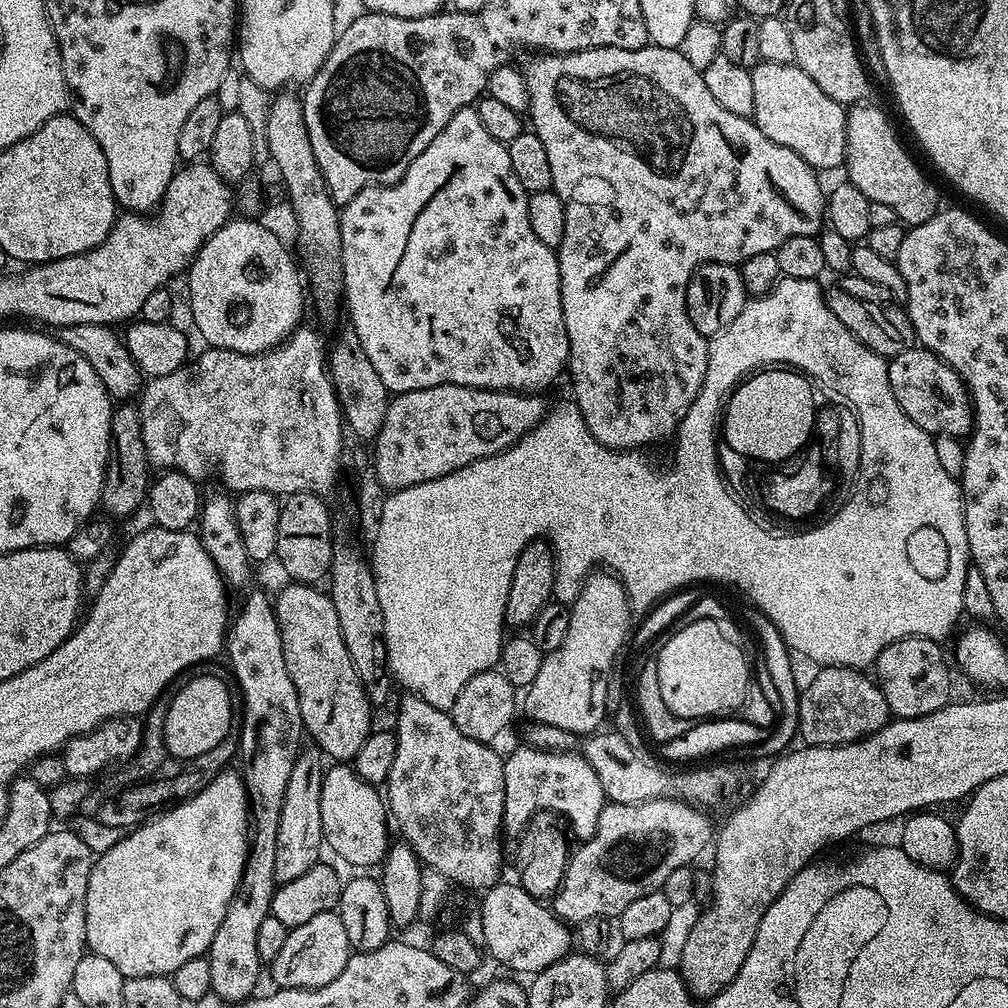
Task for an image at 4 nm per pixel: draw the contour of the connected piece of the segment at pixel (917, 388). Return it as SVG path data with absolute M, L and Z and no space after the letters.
M913 346L902 354L888 360L888 373L890 374L890 390L894 390L894 398L898 398L898 406L906 410L906 418L918 422L922 430L931 432L933 437L954 436L964 438L972 431L972 397L968 395L968 387L960 373L955 372L947 362L938 358L929 348Z

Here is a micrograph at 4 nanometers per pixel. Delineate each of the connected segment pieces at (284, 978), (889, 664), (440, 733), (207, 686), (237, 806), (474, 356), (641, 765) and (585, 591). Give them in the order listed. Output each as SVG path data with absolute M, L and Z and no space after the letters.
M333 910L317 914L310 922L291 929L278 958L270 961L273 985L276 988L317 988L334 982L346 966L350 949L346 938L346 926L342 926L339 911Z
M911 636L890 642L890 646L878 654L874 665L874 680L880 685L893 717L901 720L922 718L926 714L934 714L934 710L942 710L953 699L952 676L948 673L950 660L944 657L940 647L937 641L930 638Z
M411 694L401 697L394 725L394 766L390 766L386 781L387 811L395 827L396 824L400 827L400 832L404 835L401 836L403 841L416 851L421 865L438 870L453 885L461 884L464 888L480 888L479 890L493 888L502 880L500 844L496 841L502 836L506 798L506 778L501 753L496 753L495 747L480 744L474 738L466 738L462 730L454 726L451 715L438 710L438 706L430 706L430 702Z
M193 675L186 686L175 689L171 694L172 701L163 715L166 718L164 745L173 761L191 762L198 758L198 754L214 750L214 746L218 746L218 742L222 742L222 738L233 731L232 696L218 677Z
M225 770L218 773L217 776L211 777L207 781L209 784L201 792L193 791L191 795L181 799L175 806L161 811L155 818L133 827L128 836L122 838L116 846L111 846L110 850L95 857L90 882L86 890L86 944L91 951L114 962L114 966L118 966L118 970L125 978L171 977L172 973L178 970L178 966L190 962L190 958L204 956L210 942L214 942L214 934L218 934L218 926L222 926L222 918L226 918L226 906L230 906L230 902L238 890L238 882L242 878L244 864L248 861L250 843L248 790L244 787L243 775L239 771L232 771Z
M470 107L458 110L458 114L454 114L454 118L450 118L450 122L446 122L442 134L438 134L438 138L434 138L434 142L430 142L430 146L426 146L426 150L422 150L422 154L418 154L418 158L414 158L414 162L410 162L410 166L399 184L364 188L351 202L343 205L340 214L340 237L342 238L340 265L344 267L343 299L346 301L346 316L348 312L349 318L352 319L349 320L350 327L358 334L358 342L362 342L362 350L366 350L366 358L370 358L370 363L374 366L374 370L378 370L378 378L382 378L382 382L388 387L389 393L399 394L401 392L409 392L410 390L426 390L430 386L457 384L458 386L466 386L467 388L489 388L495 392L540 394L545 391L543 388L550 387L559 376L562 376L568 363L568 339L566 338L566 322L562 318L560 263L556 261L556 252L550 246L546 246L546 242L538 242L538 237L535 236L534 230L530 230L530 214L528 213L529 195L529 192L522 186L522 182L518 182L513 168L510 167L510 154L508 153L506 144L498 141L497 138L494 138L486 130L477 109Z
M615 730L597 731L589 735L582 747L582 754L586 762L598 774L598 782L602 786L605 797L614 804L641 804L647 800L683 800L701 810L709 810L715 804L720 804L724 796L728 796L736 788L740 776L732 768L724 764L716 764L713 768L696 766L693 772L667 772L656 764L651 764L646 757L640 756L638 749L630 746L622 734Z
M596 570L584 581L567 613L566 638L562 638L558 650L545 655L534 682L523 693L522 712L536 724L592 734L606 719L607 678L614 666L614 656L630 636L628 595L611 571Z

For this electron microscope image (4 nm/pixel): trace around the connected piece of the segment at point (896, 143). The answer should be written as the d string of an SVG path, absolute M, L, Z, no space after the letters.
M861 102L847 109L846 122L846 169L847 183L858 186L868 200L894 206L897 221L911 226L921 224L942 207L940 192L928 181L928 176L912 161L910 153L904 149L898 133L892 129L888 116L872 102Z

